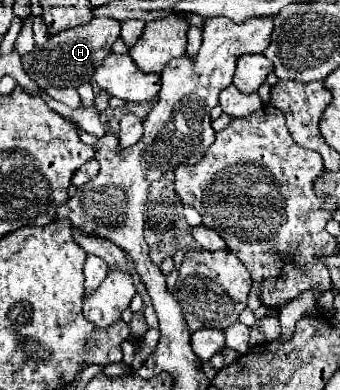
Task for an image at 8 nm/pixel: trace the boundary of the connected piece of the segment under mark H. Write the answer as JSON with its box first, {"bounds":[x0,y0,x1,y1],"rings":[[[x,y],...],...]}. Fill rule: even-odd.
{"bounds":[21,18,121,88],"rings":[[[93,18],[85,26],[77,26],[65,30],[53,38],[49,38],[43,46],[35,46],[31,52],[21,56],[23,68],[27,76],[41,88],[77,88],[89,82],[89,74],[103,62],[103,58],[111,52],[113,42],[119,38],[121,24],[113,18]]]}

